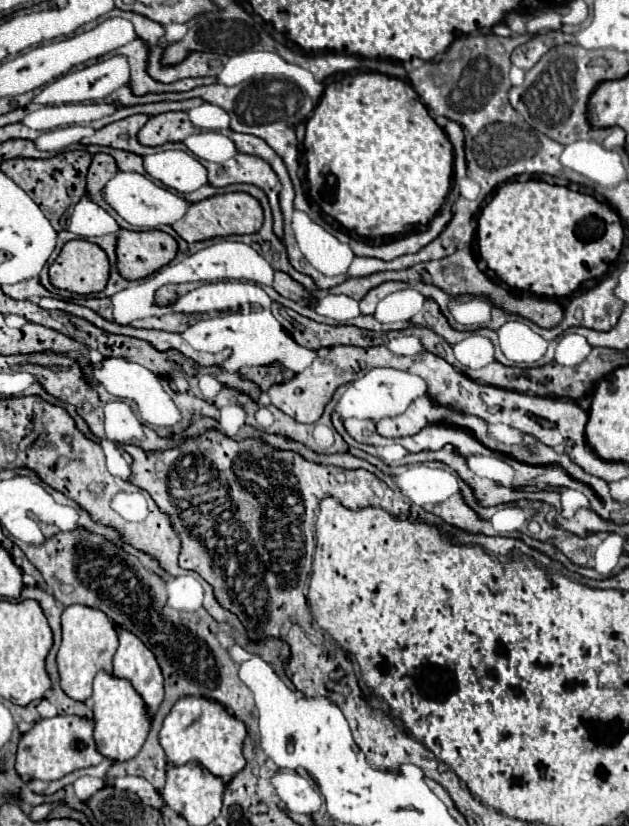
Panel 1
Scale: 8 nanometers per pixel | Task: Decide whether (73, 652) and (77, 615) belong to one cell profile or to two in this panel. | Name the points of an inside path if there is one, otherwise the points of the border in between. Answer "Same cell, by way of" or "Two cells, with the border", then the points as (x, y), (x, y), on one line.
Same cell, by way of (78, 635)

